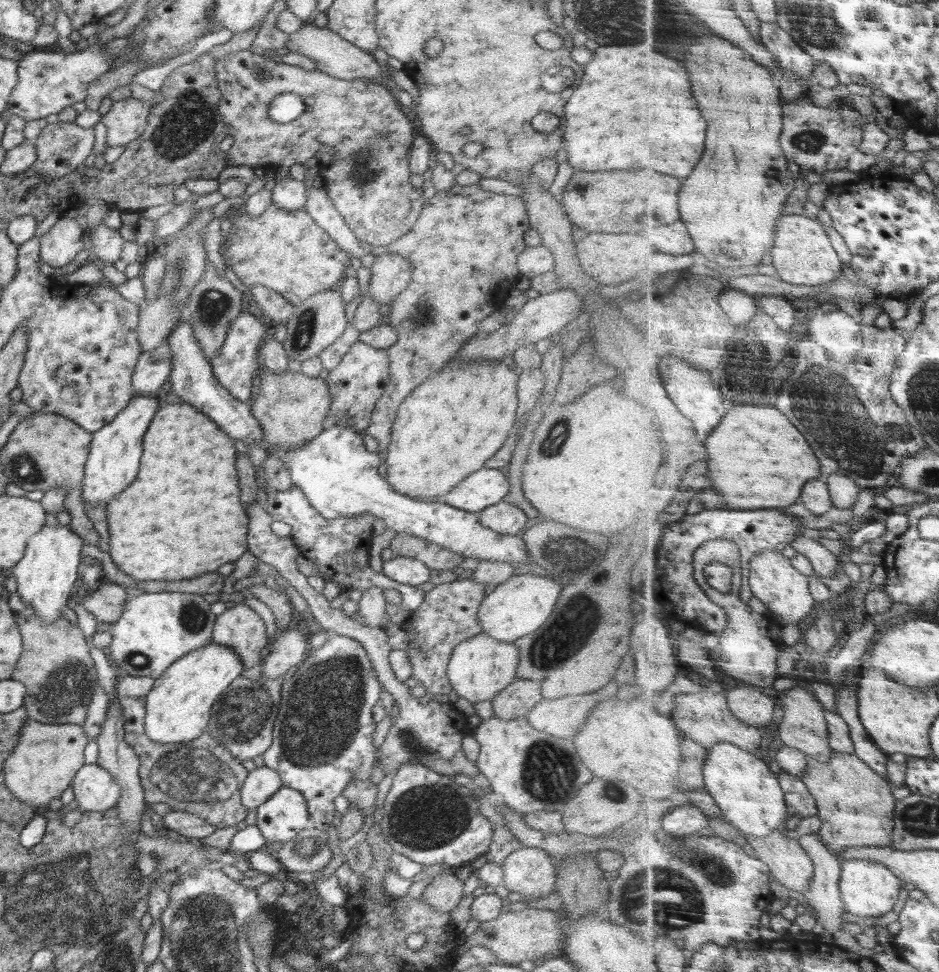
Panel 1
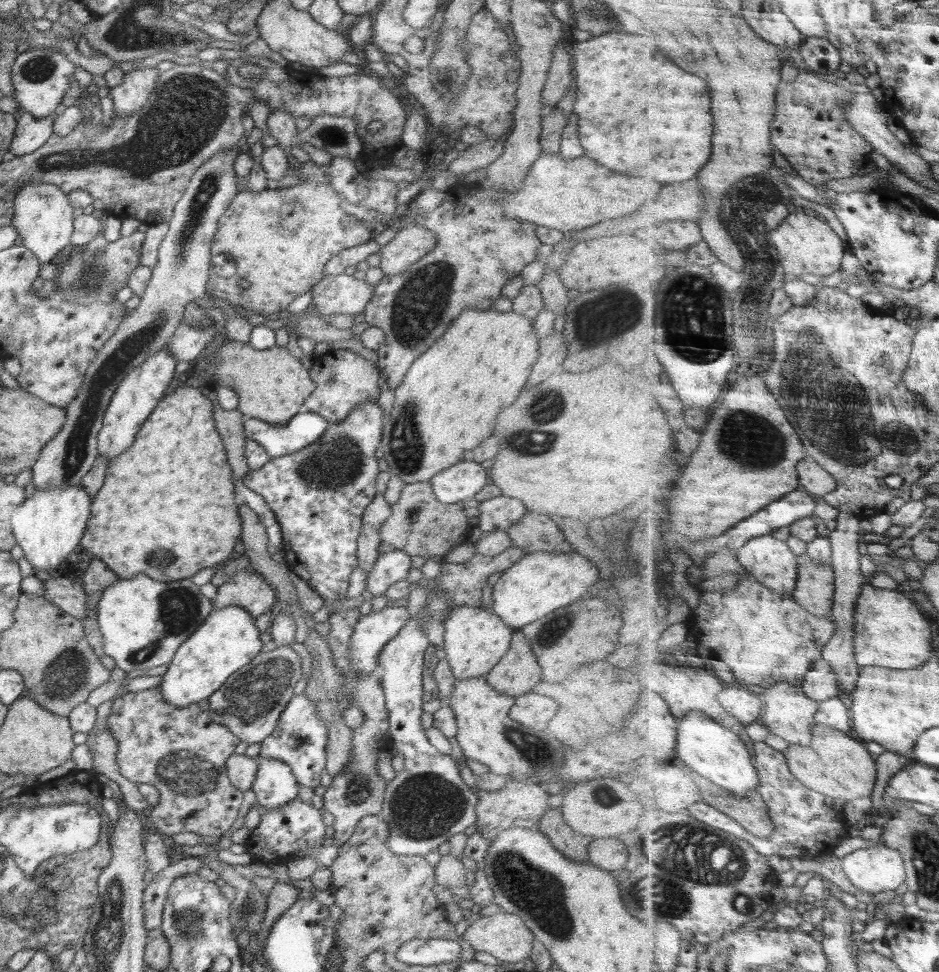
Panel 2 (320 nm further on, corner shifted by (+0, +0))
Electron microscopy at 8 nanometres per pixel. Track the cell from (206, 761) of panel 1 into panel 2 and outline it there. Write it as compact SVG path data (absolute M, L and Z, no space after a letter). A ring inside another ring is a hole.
M159 686L126 693L114 701L107 727L118 746L116 766L120 775L136 785L152 785L160 793L160 801L152 807L148 819L148 824L156 832L167 836L192 832L200 836L221 837L232 828L243 801L243 792L234 788L227 779L226 760L235 753L241 740L228 727L212 723L209 699L178 708L163 699Z

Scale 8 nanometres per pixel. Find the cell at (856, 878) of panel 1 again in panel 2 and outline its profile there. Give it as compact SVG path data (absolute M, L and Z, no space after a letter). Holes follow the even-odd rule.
M886 843L861 848L845 856L842 866L857 891L873 895L889 890L902 891L909 876L905 856Z

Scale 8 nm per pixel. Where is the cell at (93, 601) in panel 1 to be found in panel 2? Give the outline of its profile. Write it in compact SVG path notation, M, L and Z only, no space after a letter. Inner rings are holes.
M56 573L51 579L43 582L43 587L43 597L48 602L58 605L58 608L76 618L84 619L89 616L87 596L82 584Z

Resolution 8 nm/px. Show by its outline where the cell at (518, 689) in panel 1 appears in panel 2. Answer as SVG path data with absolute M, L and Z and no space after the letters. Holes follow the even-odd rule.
M514 630L510 648L484 679L495 691L514 698L530 692L540 682L537 658L519 630Z

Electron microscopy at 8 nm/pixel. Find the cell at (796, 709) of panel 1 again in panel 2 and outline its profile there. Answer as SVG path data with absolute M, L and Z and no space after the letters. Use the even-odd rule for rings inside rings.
M781 682L765 688L762 696L765 700L766 710L760 718L760 722L778 736L789 740L791 744L812 746L813 728L816 726L817 714L821 710L822 702L808 696L802 687L789 682Z

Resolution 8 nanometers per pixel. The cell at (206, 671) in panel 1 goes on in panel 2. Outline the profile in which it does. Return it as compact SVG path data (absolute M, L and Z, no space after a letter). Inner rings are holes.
M230 605L221 609L212 608L204 622L177 648L159 684L163 699L178 708L208 699L230 675L260 655L263 644L254 623L254 618L242 607Z

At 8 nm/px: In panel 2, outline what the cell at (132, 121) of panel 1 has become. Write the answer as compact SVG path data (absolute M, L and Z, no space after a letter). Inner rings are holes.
M156 67L146 70L130 70L124 76L122 84L111 87L110 98L113 100L114 112L119 115L130 115L140 110L158 81L160 72Z

